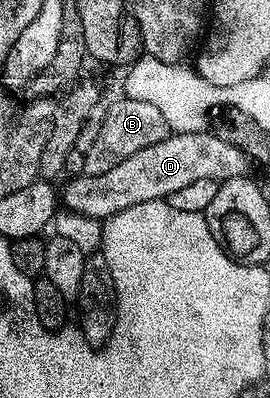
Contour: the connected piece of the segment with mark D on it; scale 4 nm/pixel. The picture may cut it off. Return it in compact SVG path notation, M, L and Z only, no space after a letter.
M211 130L181 135L169 133L165 139L158 141L158 145L138 149L138 153L126 157L126 161L118 161L114 169L106 169L106 173L69 178L64 191L62 187L62 203L65 208L80 211L91 219L107 221L111 215L130 205L155 199L167 200L170 193L194 181L245 178L249 174L248 165L250 158L242 153L242 149L234 149L230 141Z

